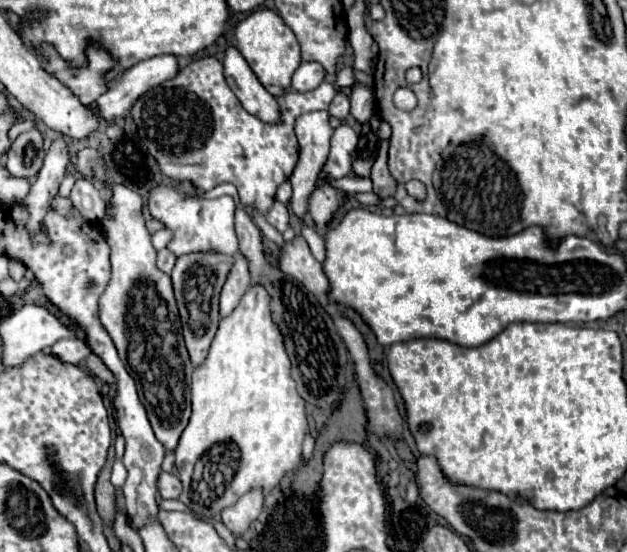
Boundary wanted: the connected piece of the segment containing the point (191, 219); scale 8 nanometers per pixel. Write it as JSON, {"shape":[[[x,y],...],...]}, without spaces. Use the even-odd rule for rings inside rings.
{"shape":[[[157,185],[149,191],[147,201],[149,213],[153,219],[161,221],[167,229],[173,231],[173,239],[169,241],[167,249],[171,253],[185,255],[185,253],[197,253],[197,251],[215,251],[215,253],[237,253],[237,235],[233,229],[233,211],[235,203],[231,197],[189,197],[189,195],[177,195],[177,187],[173,185]]]}

